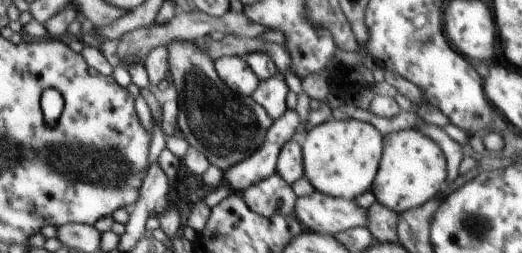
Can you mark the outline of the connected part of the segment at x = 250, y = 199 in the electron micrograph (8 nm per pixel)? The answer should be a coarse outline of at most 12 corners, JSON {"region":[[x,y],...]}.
{"region":[[276,173],[243,190],[260,216],[294,213],[296,195]]}

